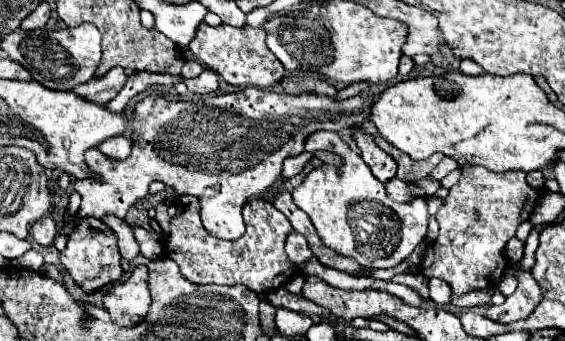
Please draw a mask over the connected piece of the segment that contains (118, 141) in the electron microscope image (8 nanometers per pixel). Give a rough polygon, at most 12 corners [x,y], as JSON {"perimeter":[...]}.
{"perimeter":[[113,136],[99,144],[109,158],[123,160],[131,154],[131,140]]}

